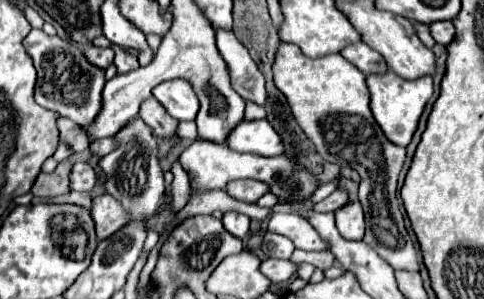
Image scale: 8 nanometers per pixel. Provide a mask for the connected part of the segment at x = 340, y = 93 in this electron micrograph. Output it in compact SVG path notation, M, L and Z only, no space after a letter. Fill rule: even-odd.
M281 43L272 65L275 85L285 93L289 107L313 141L317 153L329 163L349 165L361 175L359 201L365 211L367 231L363 241L377 251L393 269L419 271L417 249L405 229L403 213L397 201L397 177L405 161L405 147L393 145L377 125L369 109L369 89L365 73L341 55L325 55L311 59L293 43ZM355 115L355 117L351 117Z

